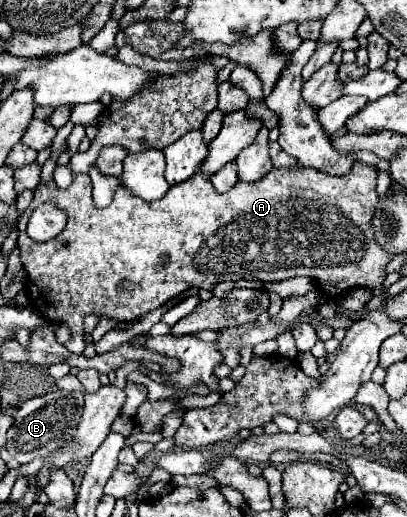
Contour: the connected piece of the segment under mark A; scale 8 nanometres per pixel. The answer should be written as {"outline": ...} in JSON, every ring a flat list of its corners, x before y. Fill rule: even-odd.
{"outline":[[357,161,349,175,343,177,331,177,309,167,271,169,259,181,237,181,227,193,217,193,211,181,197,173,191,179,173,185,161,201,153,203,145,203,143,199,137,199,137,195,129,195,121,183,113,193,111,205,105,209,95,207,91,197,91,179,87,173,73,173,73,183,67,189,57,189,55,181,41,181,35,189,33,203,17,223,21,263,27,271,27,295,45,319,69,327,71,337,63,343,67,351,83,353,85,315,93,313,121,323,131,323,191,287,203,287,209,291,215,283,235,279,285,281,291,277,313,277,321,295,327,299,337,299,353,287,375,291,383,285,383,271,391,261,391,255,377,245,371,227,371,217,379,201,375,179,377,169],[43,203,55,203,61,207,69,215,69,221,55,239,35,243,27,237,25,227,27,217],[165,255,169,257,169,263,163,259]]}

